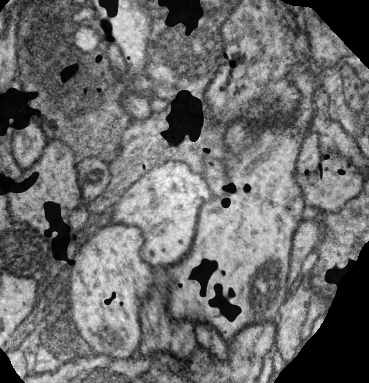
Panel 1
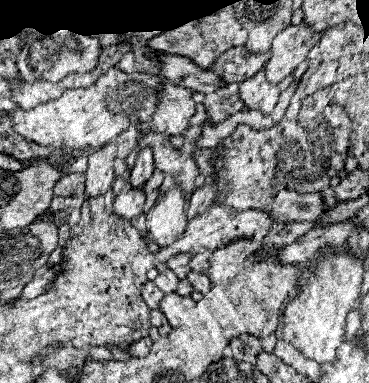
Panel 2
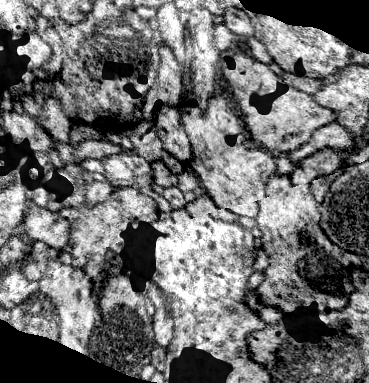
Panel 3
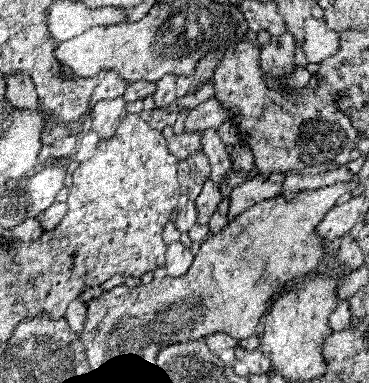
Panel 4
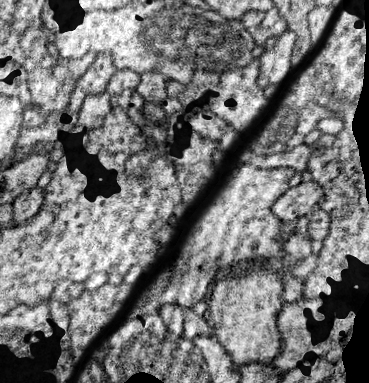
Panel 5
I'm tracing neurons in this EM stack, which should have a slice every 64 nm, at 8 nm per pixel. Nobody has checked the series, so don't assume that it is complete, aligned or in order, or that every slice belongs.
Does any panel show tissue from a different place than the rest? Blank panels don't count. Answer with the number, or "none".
1

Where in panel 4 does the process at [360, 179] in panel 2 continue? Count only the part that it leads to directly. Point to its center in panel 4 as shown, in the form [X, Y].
[122, 330]

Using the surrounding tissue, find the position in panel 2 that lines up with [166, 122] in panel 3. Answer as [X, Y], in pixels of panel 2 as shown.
[241, 240]

